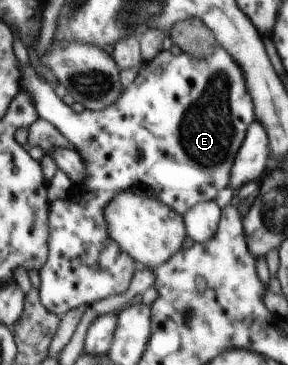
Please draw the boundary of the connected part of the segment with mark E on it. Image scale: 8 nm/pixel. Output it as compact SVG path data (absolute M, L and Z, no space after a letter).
M220 45L209 58L201 59L184 52L174 55L162 50L139 69L134 82L123 89L117 103L102 111L75 113L56 96L54 86L40 79L30 64L22 73L22 92L32 98L39 117L52 123L74 145L87 171L85 183L77 185L69 197L51 202L49 207L49 259L38 271L39 289L46 309L61 318L74 307L90 307L110 295L120 295L130 285L136 261L111 238L105 218L105 209L115 195L128 188L142 188L182 215L196 204L215 200L222 189L229 187L236 154L248 126L255 121L255 113L240 66Z

